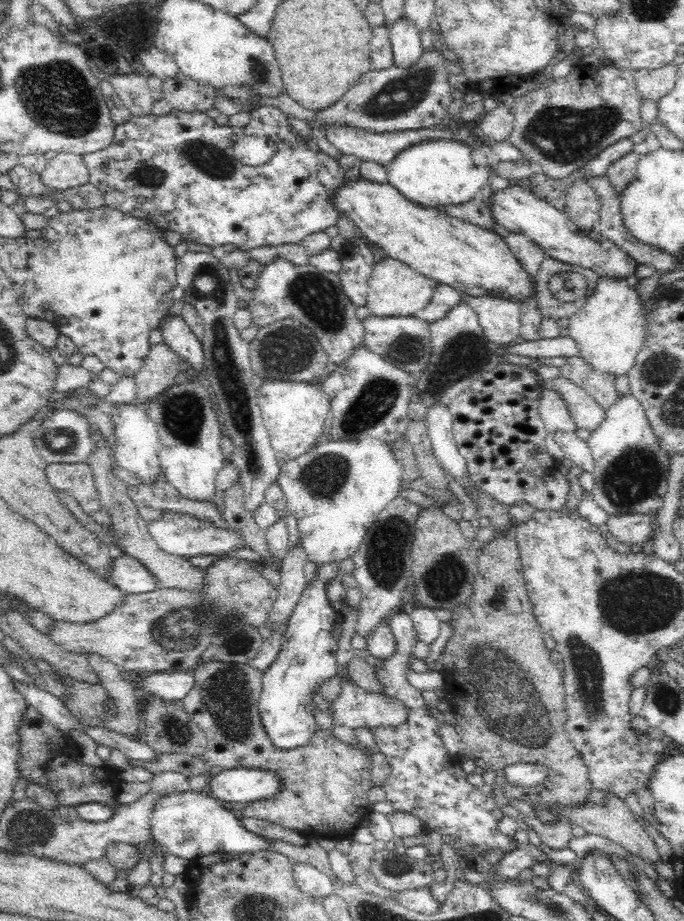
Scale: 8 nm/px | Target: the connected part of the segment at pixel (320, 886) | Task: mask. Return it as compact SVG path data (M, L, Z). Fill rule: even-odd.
M298 862L293 865L293 877L298 888L310 896L326 898L334 892L331 875L324 874L315 866Z

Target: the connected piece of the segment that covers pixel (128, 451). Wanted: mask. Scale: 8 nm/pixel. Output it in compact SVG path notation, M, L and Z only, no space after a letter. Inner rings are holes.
M117 404L108 407L108 413L112 415L116 431L116 447L113 455L118 466L133 472L141 485L150 487L162 477L161 462L159 461L159 448L161 447L158 432L154 421L146 414L146 411L134 404Z

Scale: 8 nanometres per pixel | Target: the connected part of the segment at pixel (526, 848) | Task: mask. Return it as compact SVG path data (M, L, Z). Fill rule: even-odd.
M521 845L514 852L506 852L498 864L492 866L490 872L498 873L504 879L516 879L516 877L526 870L532 868L537 862L544 862L550 867L552 860L535 845Z

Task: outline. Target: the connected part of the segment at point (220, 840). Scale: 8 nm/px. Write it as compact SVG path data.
M188 790L182 794L168 794L156 800L156 806L150 816L150 838L145 842L147 846L156 843L163 846L166 853L173 854L189 861L195 857L202 857L212 853L253 853L269 849L272 839L267 839L248 831L242 824L242 818L228 805L212 797L207 791L196 792Z

